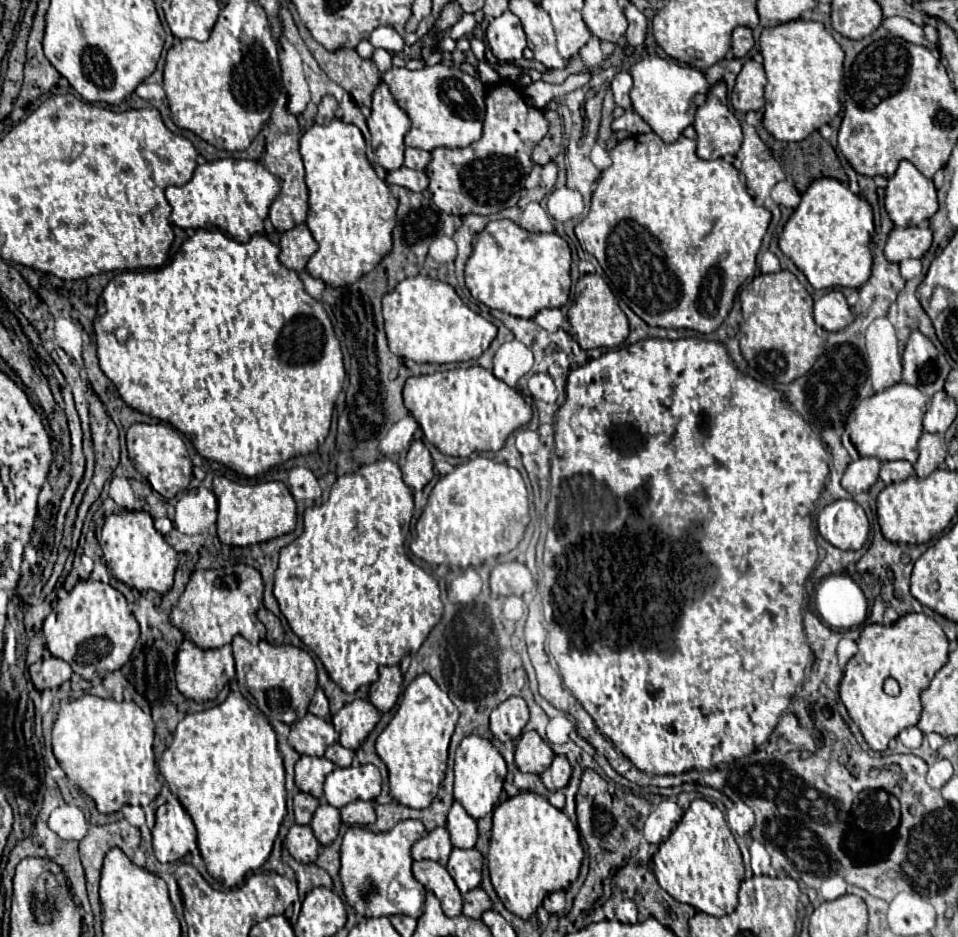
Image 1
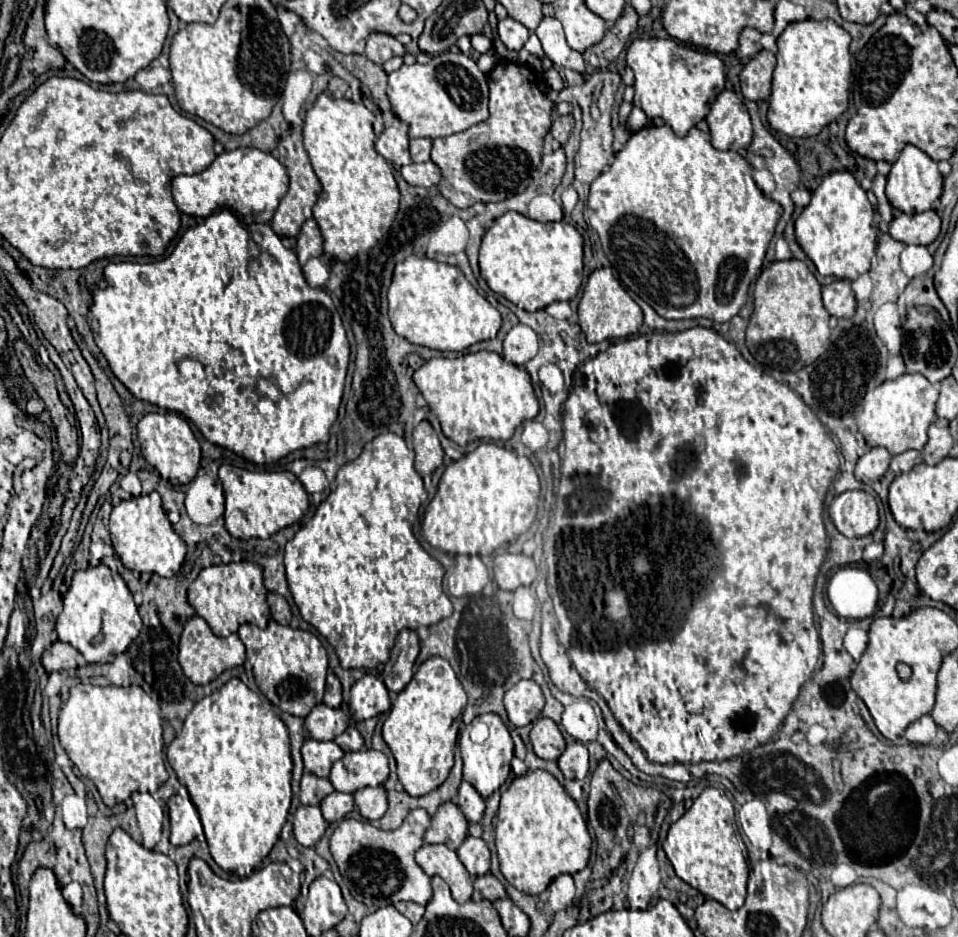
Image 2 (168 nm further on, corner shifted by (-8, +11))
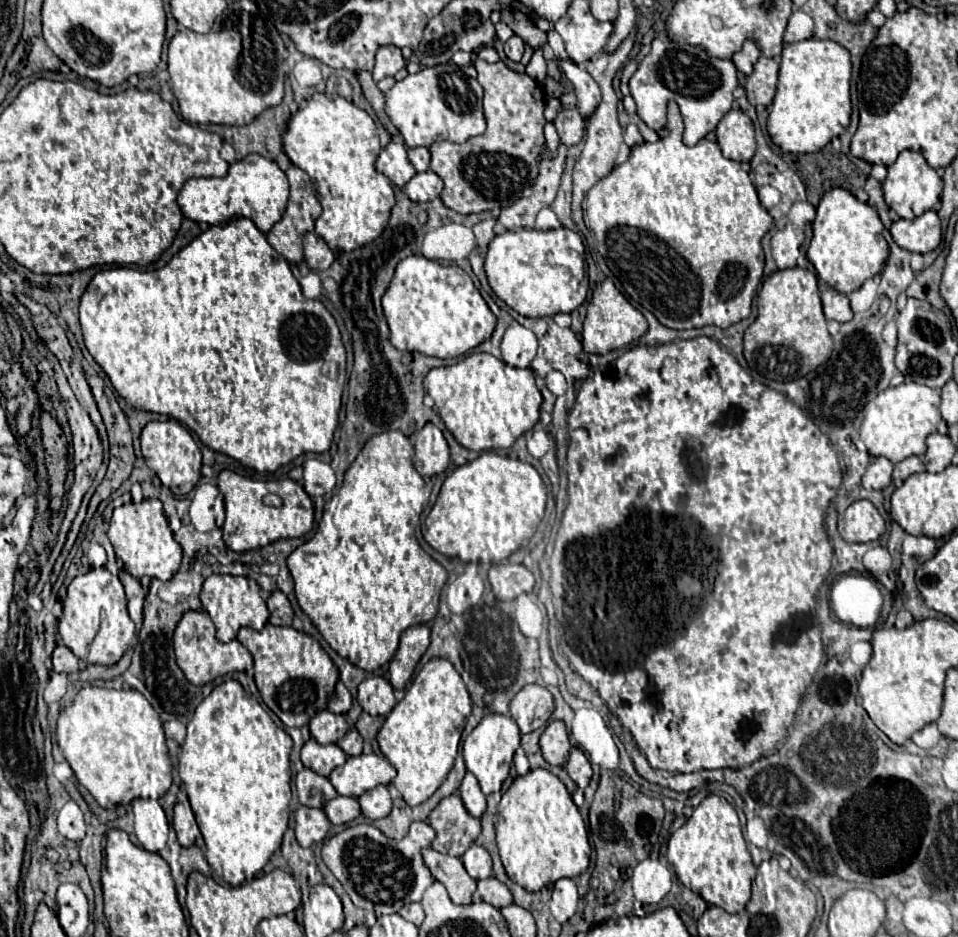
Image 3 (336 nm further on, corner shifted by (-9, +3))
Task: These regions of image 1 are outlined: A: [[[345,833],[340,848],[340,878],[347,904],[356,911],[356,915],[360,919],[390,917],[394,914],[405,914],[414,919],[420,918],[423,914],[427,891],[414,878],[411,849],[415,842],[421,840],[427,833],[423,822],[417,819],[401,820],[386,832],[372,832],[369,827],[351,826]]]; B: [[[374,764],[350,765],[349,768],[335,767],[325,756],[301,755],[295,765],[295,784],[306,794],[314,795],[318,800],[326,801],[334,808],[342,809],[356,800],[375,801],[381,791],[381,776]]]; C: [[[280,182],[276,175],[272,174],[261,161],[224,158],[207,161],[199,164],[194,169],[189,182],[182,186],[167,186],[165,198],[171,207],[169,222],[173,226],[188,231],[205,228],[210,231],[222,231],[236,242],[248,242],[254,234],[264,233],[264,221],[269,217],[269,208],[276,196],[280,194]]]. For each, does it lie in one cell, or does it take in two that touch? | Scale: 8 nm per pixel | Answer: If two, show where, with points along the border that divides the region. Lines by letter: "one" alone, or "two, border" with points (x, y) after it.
A: one
B: two, border (335, 767), (324, 778), (323, 798), (325, 800)
C: one

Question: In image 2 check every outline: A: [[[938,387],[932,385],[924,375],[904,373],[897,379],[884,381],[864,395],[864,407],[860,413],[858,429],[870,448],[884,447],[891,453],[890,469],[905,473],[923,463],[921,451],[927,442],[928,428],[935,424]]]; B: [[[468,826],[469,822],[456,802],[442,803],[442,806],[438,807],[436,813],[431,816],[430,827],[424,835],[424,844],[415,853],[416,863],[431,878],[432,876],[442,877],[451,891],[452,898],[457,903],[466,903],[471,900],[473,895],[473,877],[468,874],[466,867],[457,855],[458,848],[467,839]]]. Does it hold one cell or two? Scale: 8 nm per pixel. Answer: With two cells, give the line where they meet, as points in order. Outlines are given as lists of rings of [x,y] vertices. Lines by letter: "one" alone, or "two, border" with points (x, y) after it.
A: two, border (920, 451), (910, 448), (891, 456)
B: two, border (424, 842), (445, 844), (456, 851)

